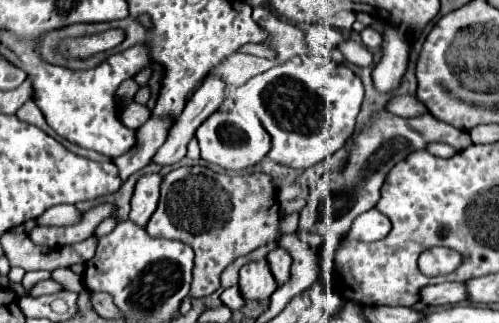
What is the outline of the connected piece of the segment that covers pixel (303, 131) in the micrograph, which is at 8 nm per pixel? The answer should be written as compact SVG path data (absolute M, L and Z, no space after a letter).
M304 56L250 78L236 94L240 102L258 114L262 126L272 136L268 158L290 168L306 170L340 150L354 134L364 86L348 66L320 56Z

